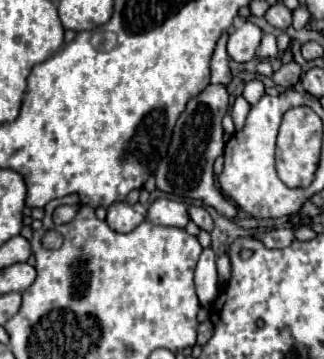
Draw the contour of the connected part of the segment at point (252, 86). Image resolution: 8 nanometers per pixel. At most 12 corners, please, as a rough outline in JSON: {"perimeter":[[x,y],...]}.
{"perimeter":[[260,79],[248,81],[244,97],[252,105],[264,95],[264,83]]}

